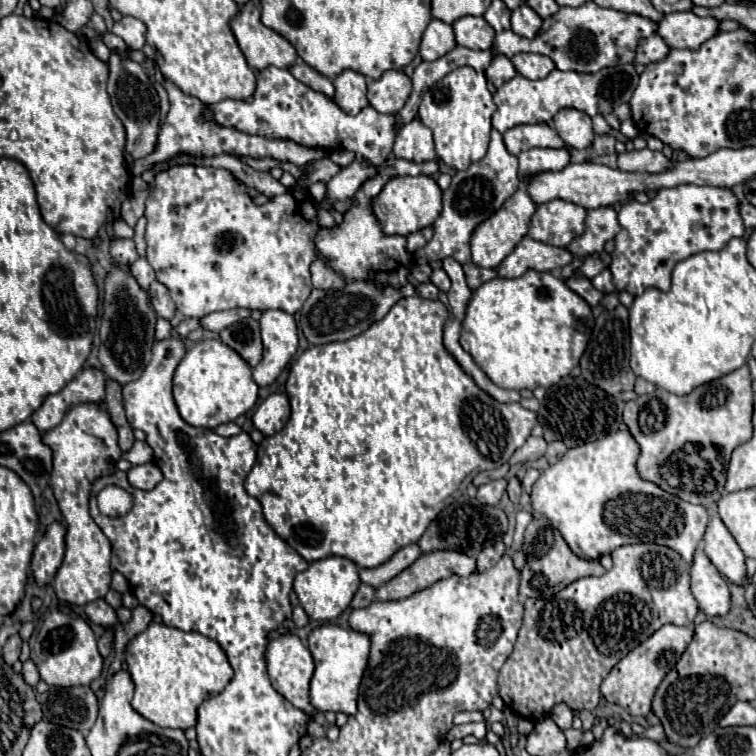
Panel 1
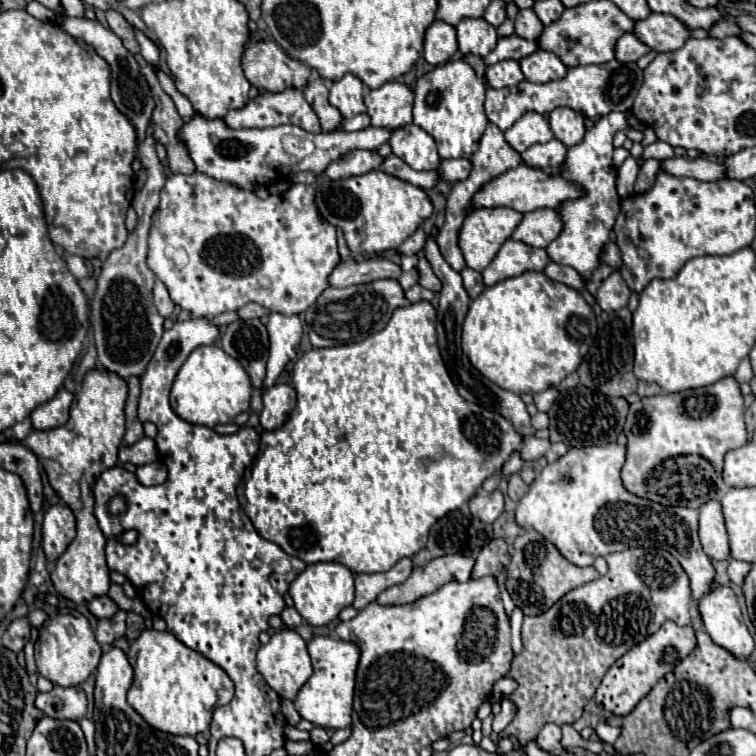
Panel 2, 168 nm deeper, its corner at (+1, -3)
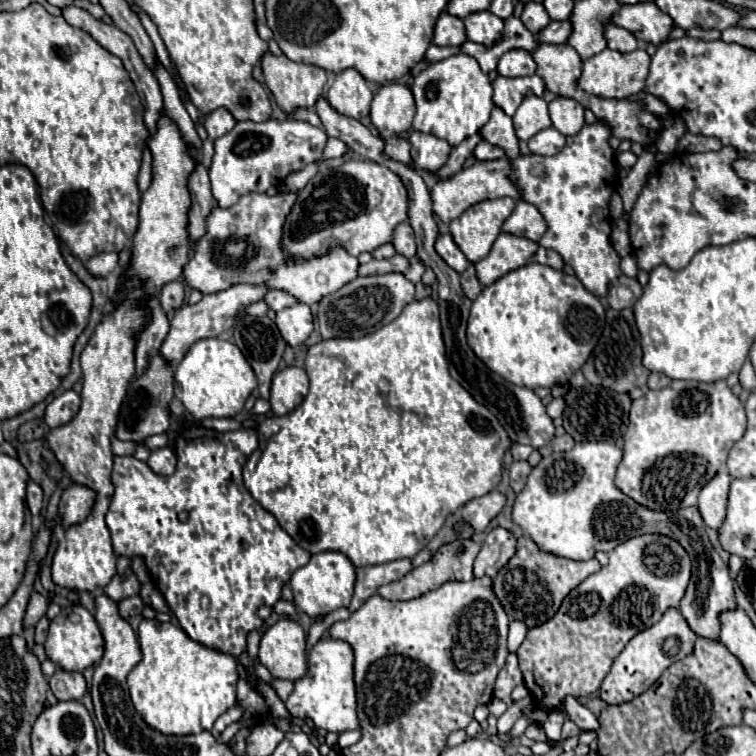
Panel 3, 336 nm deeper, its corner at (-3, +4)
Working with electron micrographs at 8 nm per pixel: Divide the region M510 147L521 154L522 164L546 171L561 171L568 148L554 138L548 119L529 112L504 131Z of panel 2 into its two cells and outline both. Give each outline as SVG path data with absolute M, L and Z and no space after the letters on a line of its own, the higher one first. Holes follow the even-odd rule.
M529 112L504 131L504 138L510 147L521 154L533 145L548 143L554 138L554 133L545 116Z
M553 138L548 143L533 145L521 153L522 164L546 171L561 171L567 152L567 146Z

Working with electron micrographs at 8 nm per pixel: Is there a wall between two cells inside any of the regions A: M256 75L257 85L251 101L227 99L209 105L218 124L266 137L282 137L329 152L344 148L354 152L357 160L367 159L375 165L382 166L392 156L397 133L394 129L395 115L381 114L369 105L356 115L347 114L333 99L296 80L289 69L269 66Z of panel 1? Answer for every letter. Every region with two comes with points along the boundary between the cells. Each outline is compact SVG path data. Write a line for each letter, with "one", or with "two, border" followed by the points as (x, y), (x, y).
A: one

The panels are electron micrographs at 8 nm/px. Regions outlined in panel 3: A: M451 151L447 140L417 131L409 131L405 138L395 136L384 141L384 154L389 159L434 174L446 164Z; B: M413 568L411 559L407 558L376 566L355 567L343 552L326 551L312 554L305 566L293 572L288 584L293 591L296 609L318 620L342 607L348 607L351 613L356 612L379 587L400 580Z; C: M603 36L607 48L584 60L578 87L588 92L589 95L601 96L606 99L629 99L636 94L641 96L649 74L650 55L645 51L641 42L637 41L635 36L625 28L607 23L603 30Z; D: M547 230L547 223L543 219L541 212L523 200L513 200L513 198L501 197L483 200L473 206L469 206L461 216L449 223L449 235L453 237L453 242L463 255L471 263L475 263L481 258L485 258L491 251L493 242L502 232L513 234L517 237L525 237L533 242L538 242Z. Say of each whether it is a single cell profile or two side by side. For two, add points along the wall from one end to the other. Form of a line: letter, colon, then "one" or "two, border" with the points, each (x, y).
A: two, border (407, 136), (410, 148), (409, 154), (413, 164)
B: two, border (356, 567), (354, 570), (353, 593), (348, 606)
C: two, border (641, 46), (625, 52), (607, 48)
D: two, border (516, 201), (512, 211), (502, 223), (500, 228), (502, 231)

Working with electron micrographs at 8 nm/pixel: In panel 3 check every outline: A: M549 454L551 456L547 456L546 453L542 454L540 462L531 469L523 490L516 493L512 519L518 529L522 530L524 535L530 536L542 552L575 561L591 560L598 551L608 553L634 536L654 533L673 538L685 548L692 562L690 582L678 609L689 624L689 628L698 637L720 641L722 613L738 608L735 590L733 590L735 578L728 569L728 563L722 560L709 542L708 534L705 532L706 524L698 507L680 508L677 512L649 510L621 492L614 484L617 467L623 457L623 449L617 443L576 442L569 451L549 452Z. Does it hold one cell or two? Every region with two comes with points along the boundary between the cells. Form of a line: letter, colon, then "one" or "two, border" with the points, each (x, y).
A: one

